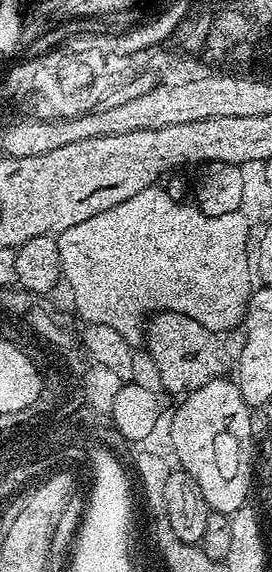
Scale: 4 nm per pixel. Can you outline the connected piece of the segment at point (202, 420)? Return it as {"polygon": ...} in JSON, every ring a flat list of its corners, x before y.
{"polygon":[[222,377,194,387,184,396,173,415,169,439,180,470,186,471,203,489,210,508,232,516,246,506,249,482,255,476,255,439,251,409,232,378]]}

